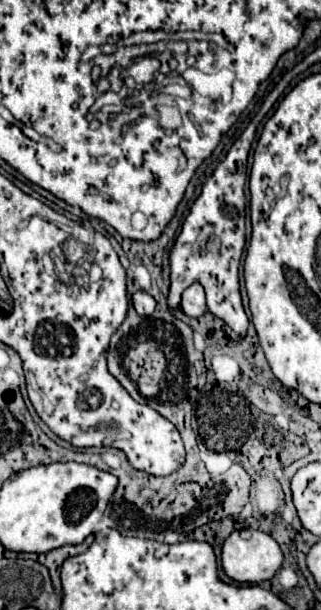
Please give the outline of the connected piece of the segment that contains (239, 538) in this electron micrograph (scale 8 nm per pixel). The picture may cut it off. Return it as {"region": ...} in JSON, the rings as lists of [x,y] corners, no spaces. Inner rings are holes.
{"region":[[[241,529],[241,531],[233,531],[227,541],[223,543],[223,551],[221,551],[221,563],[225,573],[237,581],[237,583],[261,583],[271,579],[281,563],[283,563],[283,553],[277,545],[277,541],[263,531],[257,529]]]}

